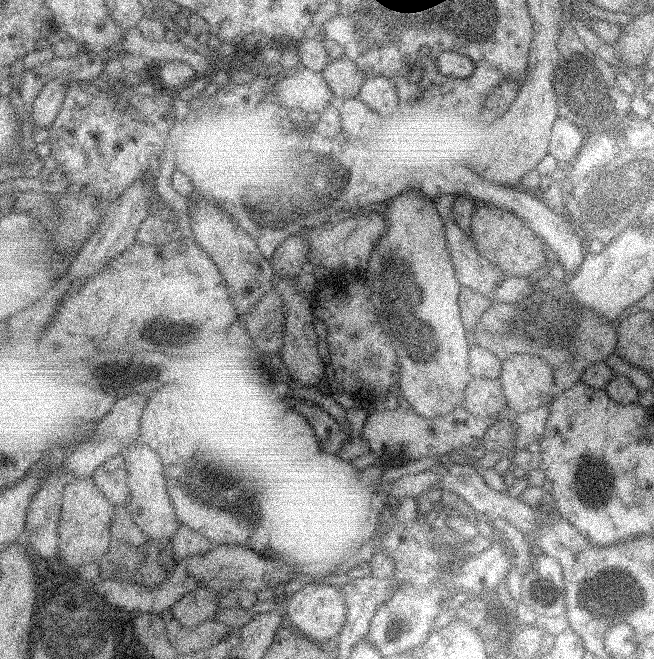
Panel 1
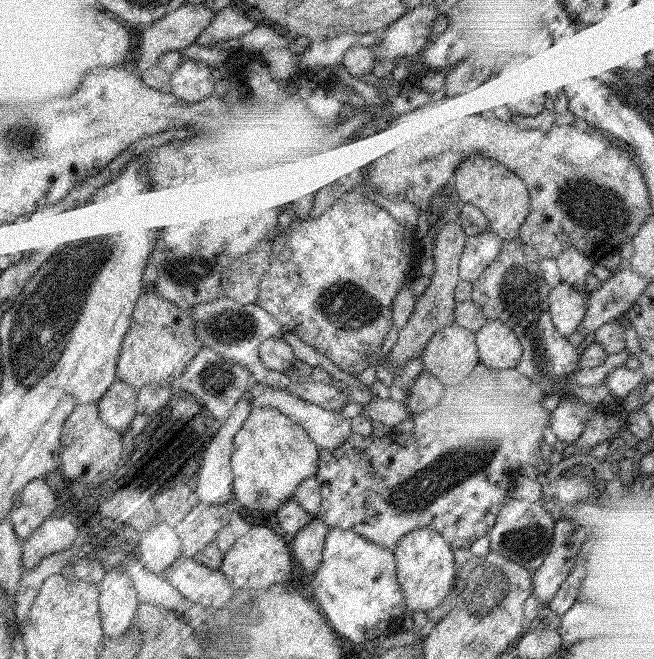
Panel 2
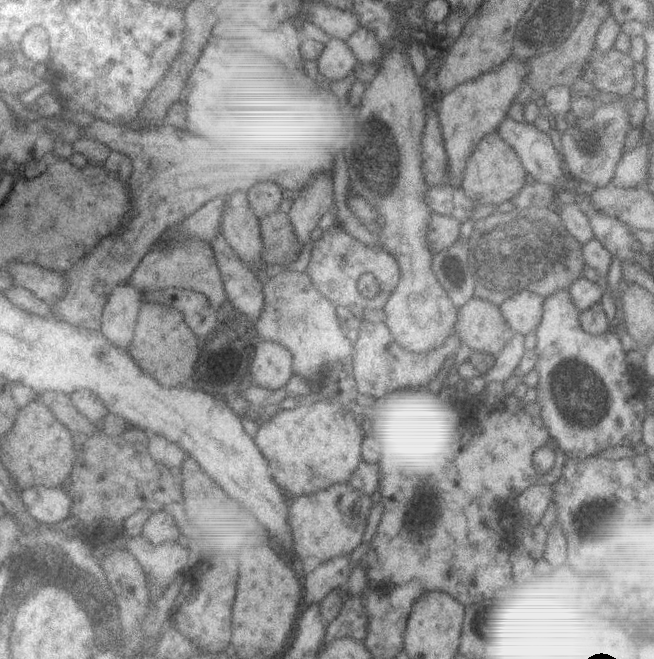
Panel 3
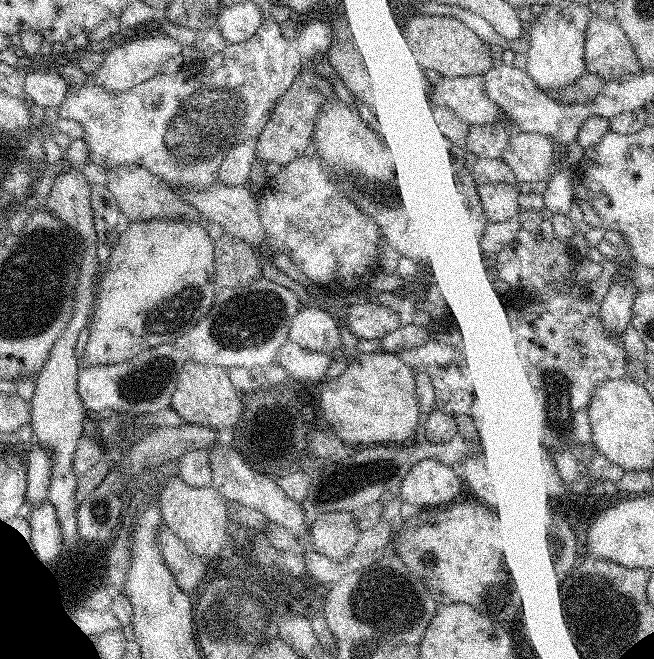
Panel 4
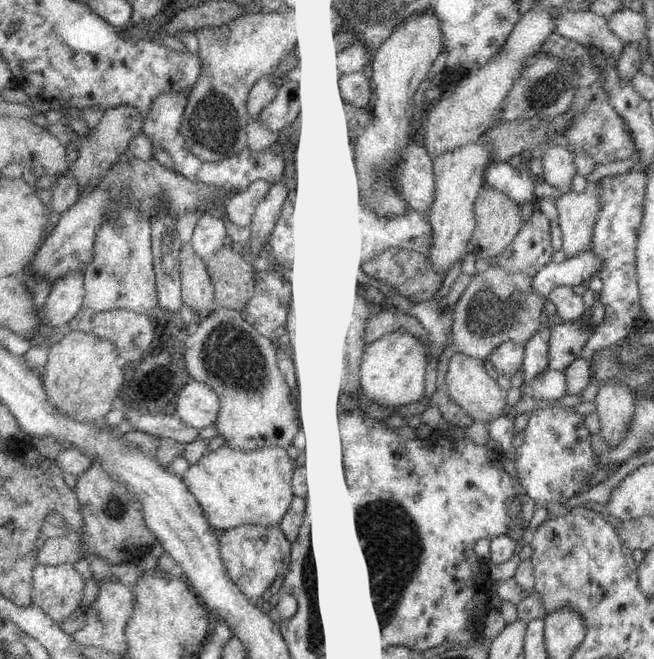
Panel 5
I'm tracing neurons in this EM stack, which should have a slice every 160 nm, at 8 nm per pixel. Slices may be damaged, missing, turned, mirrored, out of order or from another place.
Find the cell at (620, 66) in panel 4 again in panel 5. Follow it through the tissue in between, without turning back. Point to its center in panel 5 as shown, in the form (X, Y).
(615, 405)

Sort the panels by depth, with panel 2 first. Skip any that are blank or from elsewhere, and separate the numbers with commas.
2, 4, 1, 3, 5

